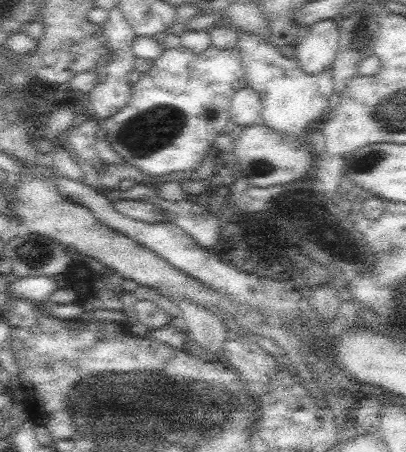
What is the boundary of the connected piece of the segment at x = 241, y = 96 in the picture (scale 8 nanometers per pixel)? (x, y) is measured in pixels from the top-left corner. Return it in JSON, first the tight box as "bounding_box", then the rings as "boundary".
{"bounding_box":[231,87,261,131],"boundary":[[[253,87],[239,89],[231,99],[231,121],[237,125],[237,131],[251,127],[253,123],[259,123],[261,115],[261,99],[253,91]]]}

